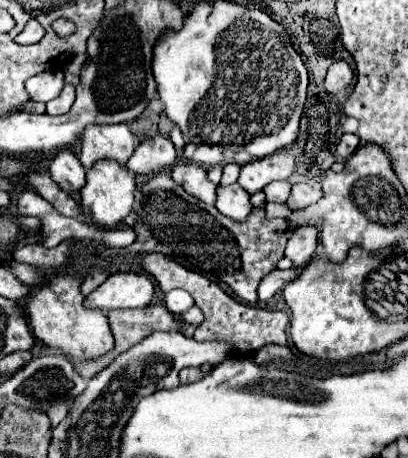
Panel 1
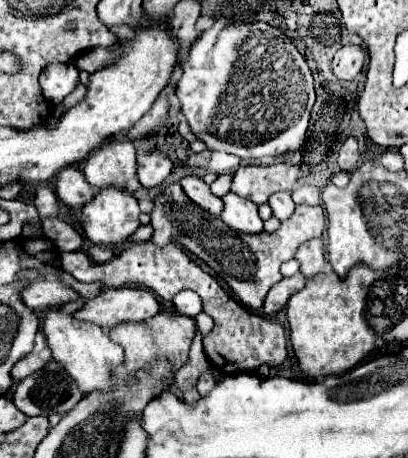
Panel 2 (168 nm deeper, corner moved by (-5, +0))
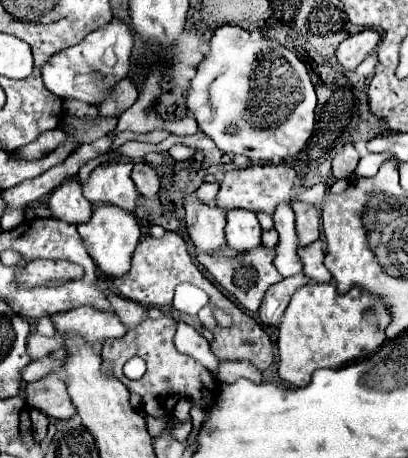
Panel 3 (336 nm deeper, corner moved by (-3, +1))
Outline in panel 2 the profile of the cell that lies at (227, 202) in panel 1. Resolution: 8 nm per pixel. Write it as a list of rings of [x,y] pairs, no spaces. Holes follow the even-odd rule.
[[[227,193],[223,197],[223,213],[221,219],[225,225],[229,225],[235,231],[241,233],[261,233],[263,231],[263,221],[257,213],[257,205],[247,201],[245,197],[239,197],[237,193]]]

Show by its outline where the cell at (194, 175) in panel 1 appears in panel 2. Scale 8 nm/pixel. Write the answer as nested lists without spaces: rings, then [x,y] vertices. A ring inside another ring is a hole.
[[[189,175],[189,177],[183,177],[179,183],[181,183],[183,191],[187,193],[187,197],[191,197],[191,201],[195,201],[199,207],[203,207],[205,211],[215,213],[215,215],[221,213],[223,201],[211,193],[209,185],[201,177]]]

